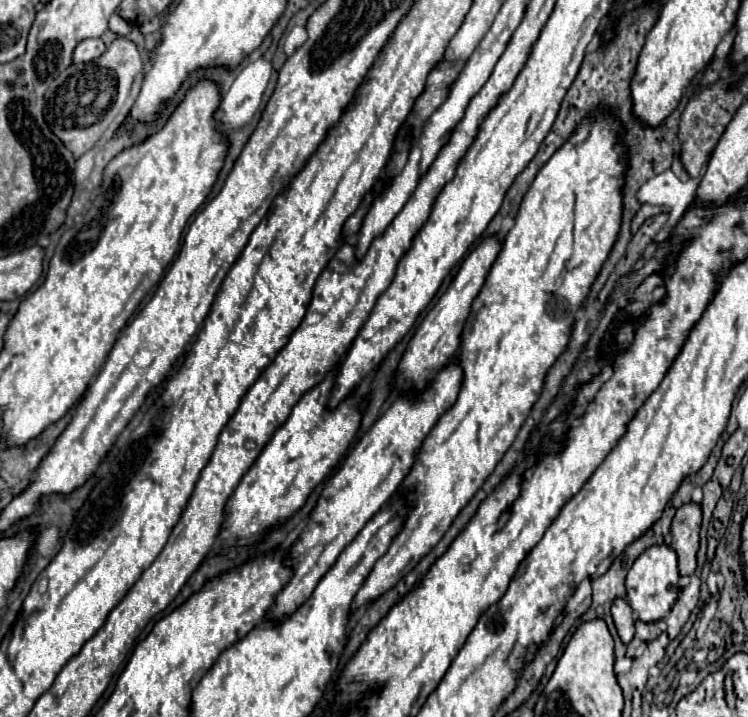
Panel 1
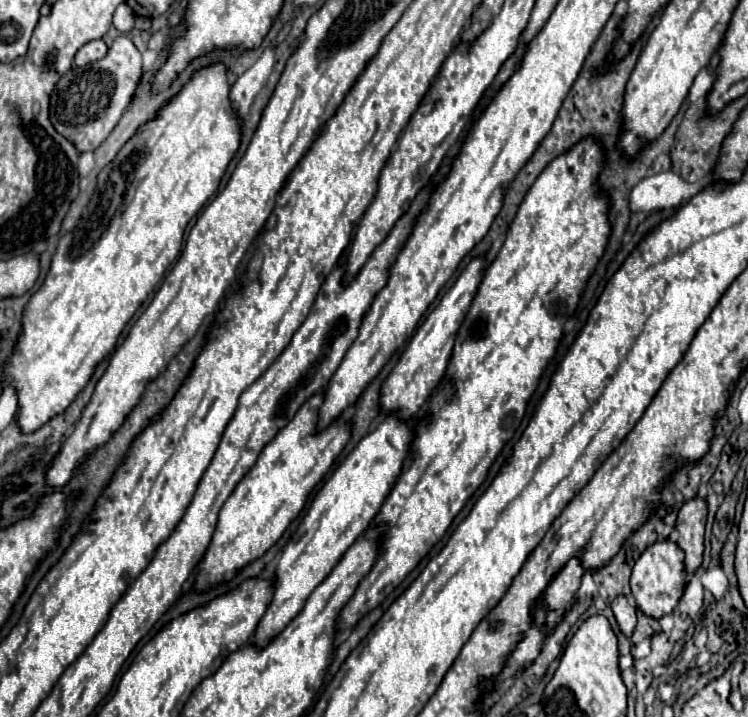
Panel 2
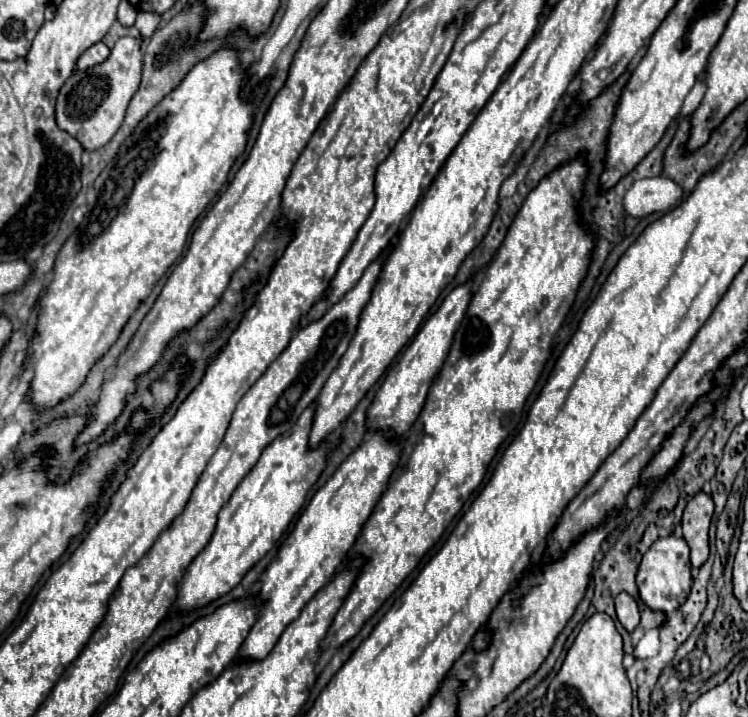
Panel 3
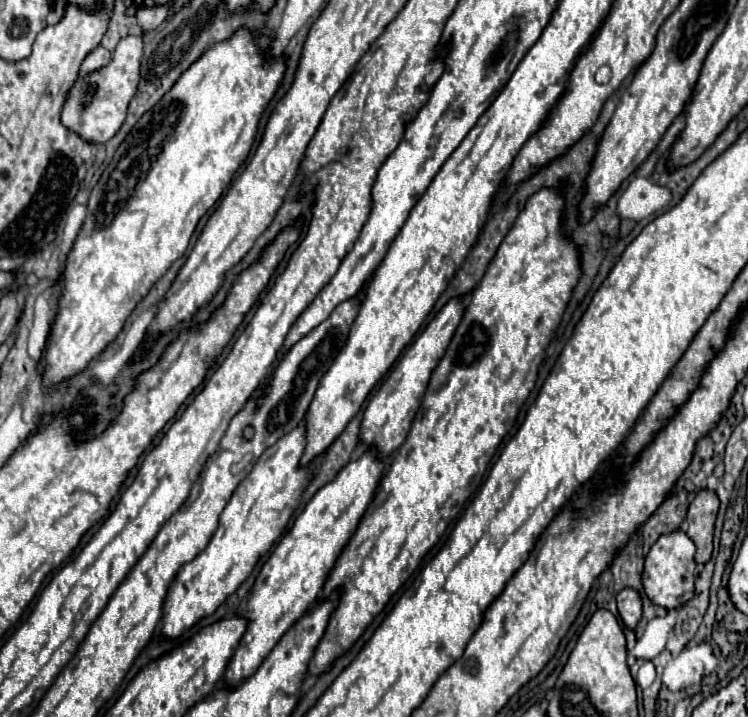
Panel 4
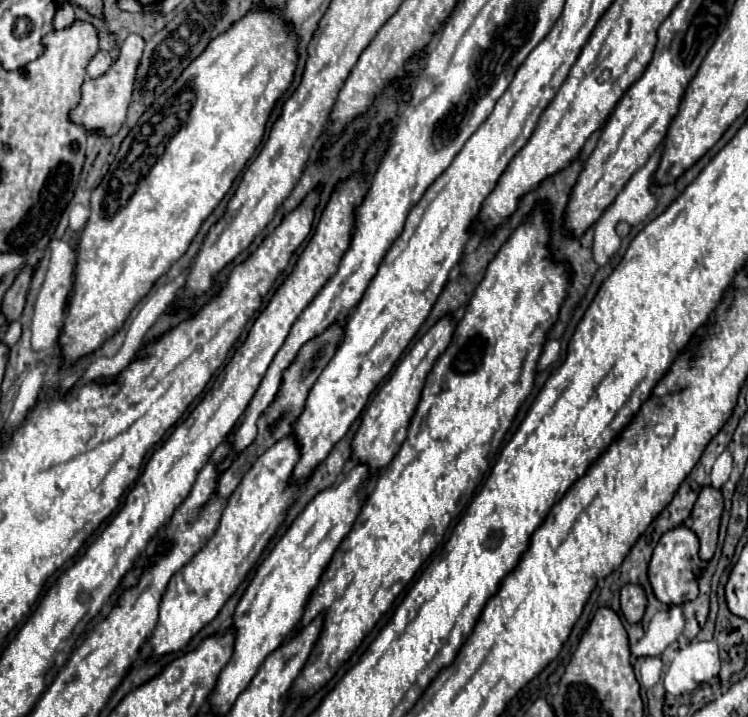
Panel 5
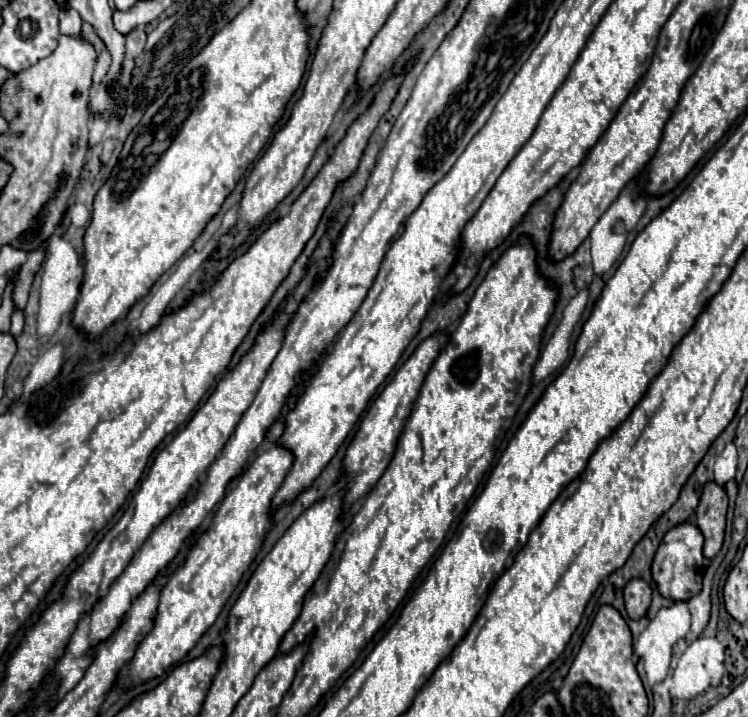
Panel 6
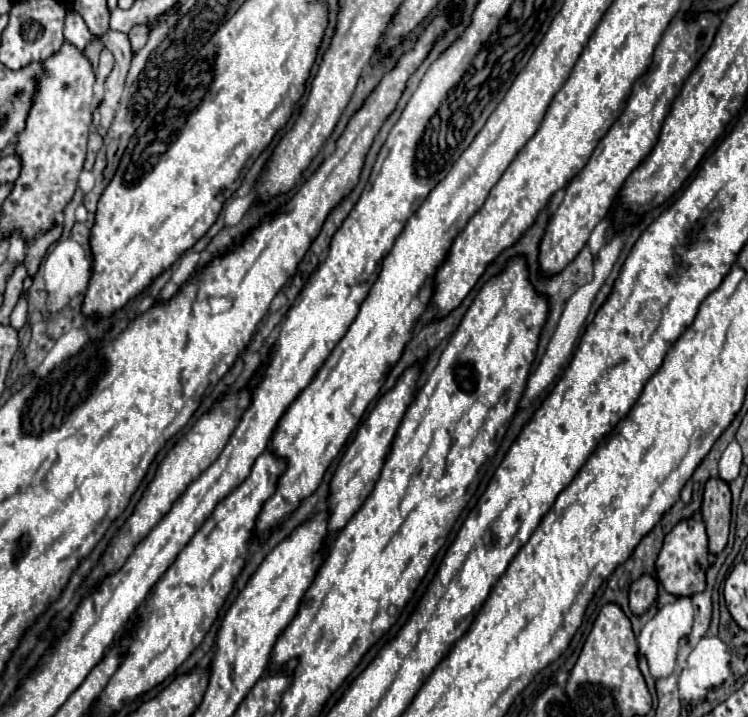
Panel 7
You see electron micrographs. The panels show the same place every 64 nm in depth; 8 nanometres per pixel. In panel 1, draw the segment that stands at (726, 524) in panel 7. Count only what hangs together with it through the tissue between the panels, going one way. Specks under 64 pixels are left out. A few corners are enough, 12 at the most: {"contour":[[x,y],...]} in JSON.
{"contour":[[688,502],[672,520],[672,548],[682,576],[696,570],[700,504]]}

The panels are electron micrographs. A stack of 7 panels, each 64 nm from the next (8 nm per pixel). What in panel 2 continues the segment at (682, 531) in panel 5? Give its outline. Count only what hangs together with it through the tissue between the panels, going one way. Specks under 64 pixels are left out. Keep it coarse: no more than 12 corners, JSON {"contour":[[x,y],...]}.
{"contour":[[652,544],[634,564],[636,606],[674,612],[686,588],[684,550]]}

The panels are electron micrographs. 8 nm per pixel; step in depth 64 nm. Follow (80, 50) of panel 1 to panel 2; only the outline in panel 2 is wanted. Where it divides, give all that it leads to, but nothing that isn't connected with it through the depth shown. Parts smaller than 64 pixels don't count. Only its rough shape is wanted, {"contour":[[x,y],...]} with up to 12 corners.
{"contour":[[102,40],[84,44],[76,54],[76,66],[104,58],[108,46]]}

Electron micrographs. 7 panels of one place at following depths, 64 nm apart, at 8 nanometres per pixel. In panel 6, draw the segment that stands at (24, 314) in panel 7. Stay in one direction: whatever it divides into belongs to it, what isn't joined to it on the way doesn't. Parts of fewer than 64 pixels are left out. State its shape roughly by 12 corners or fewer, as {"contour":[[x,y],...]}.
{"contour":[[14,310],[10,333],[17,338],[22,334],[25,318],[22,310]]}

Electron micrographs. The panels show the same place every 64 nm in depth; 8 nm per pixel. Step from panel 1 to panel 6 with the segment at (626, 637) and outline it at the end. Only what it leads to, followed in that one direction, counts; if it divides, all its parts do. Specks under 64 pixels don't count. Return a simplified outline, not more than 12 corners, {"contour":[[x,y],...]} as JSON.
{"contour":[[642,578],[624,588],[626,612],[632,620],[646,616],[652,588]]}

